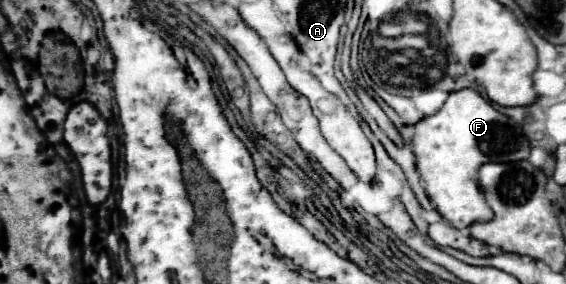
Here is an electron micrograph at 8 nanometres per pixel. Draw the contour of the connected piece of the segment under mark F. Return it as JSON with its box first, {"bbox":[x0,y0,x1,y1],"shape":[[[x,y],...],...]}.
{"bbox":[412,88,530,230],"shape":[[[470,88],[452,92],[434,116],[422,118],[414,126],[412,148],[430,202],[458,230],[474,222],[488,222],[494,216],[480,192],[478,168],[486,162],[526,160],[530,154],[530,142],[524,136],[516,136],[510,120]]]}

